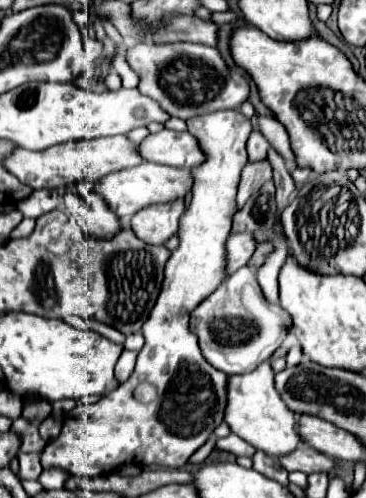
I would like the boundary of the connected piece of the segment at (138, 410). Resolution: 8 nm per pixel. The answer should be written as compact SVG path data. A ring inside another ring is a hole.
M219 110L207 114L203 118L187 120L189 134L197 138L201 152L205 154L205 162L193 168L193 190L191 202L185 214L179 220L179 246L171 252L167 266L165 266L165 280L161 286L161 294L157 304L151 310L149 320L143 324L145 346L137 356L137 366L133 374L111 394L103 396L97 404L85 406L77 404L77 408L63 420L61 434L45 446L43 450L43 468L63 468L73 476L101 476L119 470L123 464L139 464L139 466L169 466L179 468L183 466L189 456L211 438L213 430L223 422L223 404L225 404L225 382L227 376L215 370L201 354L195 334L189 330L187 314L203 300L215 286L219 286L225 278L225 264L227 264L227 250L225 242L231 234L231 220L237 212L237 184L241 180L241 170L249 162L245 142L251 132L251 120L241 116L239 110ZM141 384L151 384L155 388L155 398L145 398L145 390L139 390Z

